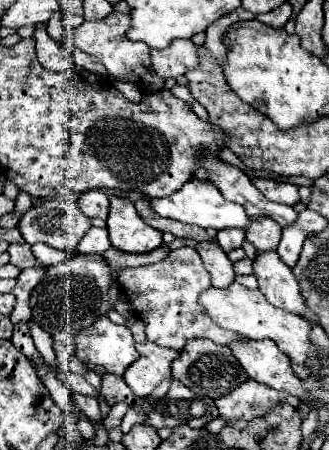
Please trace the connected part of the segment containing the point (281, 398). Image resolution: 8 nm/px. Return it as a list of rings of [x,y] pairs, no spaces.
[[[247,379],[245,383],[241,383],[241,387],[215,401],[219,417],[227,421],[225,425],[231,425],[235,429],[245,429],[251,419],[269,413],[277,403],[299,407],[299,399],[295,395],[287,391],[275,391],[267,385],[257,383],[255,379]]]

